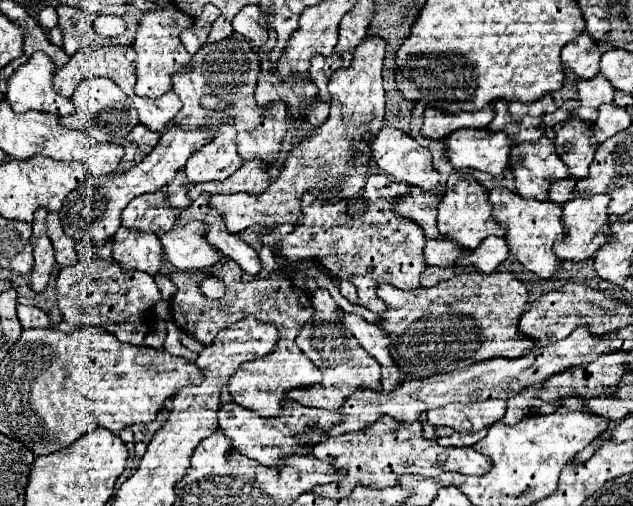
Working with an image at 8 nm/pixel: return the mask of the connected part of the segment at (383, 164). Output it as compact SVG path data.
M381 128L375 136L365 134L365 140L371 146L371 152L373 152L377 166L385 174L389 174L393 180L407 182L411 186L419 186L419 188L423 188L423 192L429 192L429 194L443 192L443 186L439 182L439 172L433 168L433 162L431 162L431 152L427 148L423 148L417 140L413 140L411 136L403 134L397 128Z

